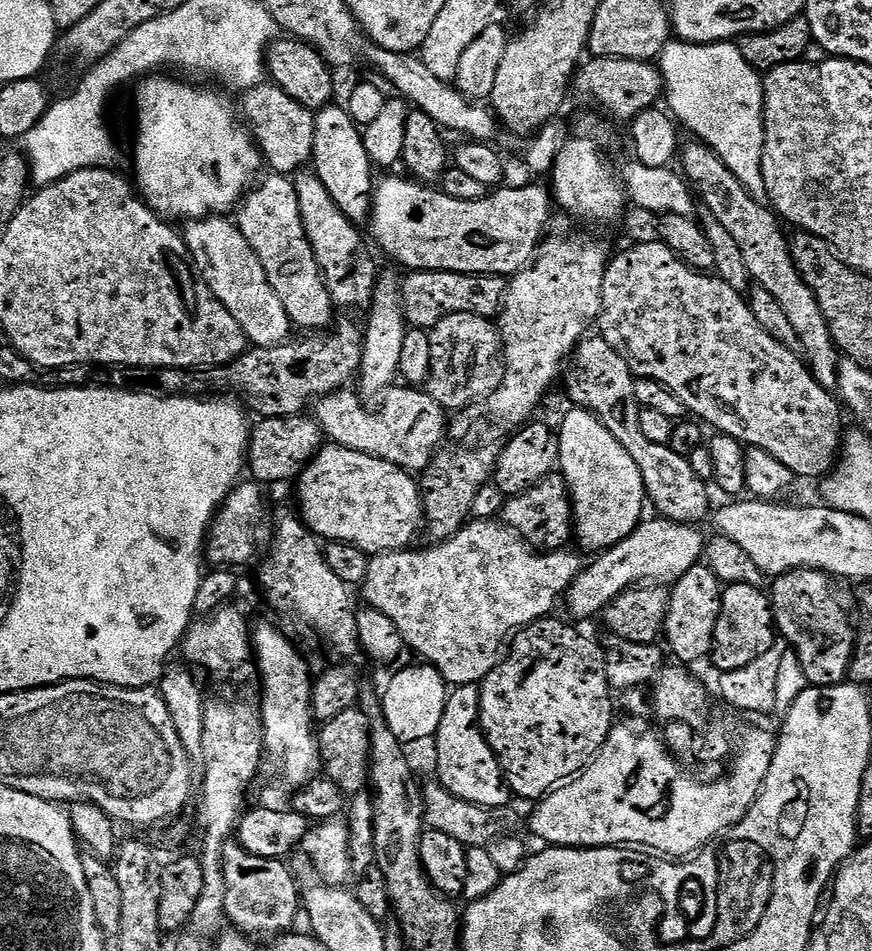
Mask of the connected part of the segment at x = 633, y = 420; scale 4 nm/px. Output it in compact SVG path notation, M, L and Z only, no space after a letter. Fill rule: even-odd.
M592 339L587 341L588 348L581 347L575 353L571 361L572 369L570 364L567 369L568 377L567 372L563 377L564 384L568 387L568 396L573 400L571 403L577 408L593 412L602 422L602 426L606 426L606 430L610 430L610 434L614 434L614 438L622 442L630 458L634 458L634 466L638 466L642 474L644 490L651 507L653 504L663 519L691 525L707 516L709 519L710 509L713 507L712 500L708 497L709 481L698 478L689 457L678 454L669 445L646 439L646 434L642 434L640 403L634 394L637 377L633 376L630 366L626 366L622 354L615 352L605 340Z

